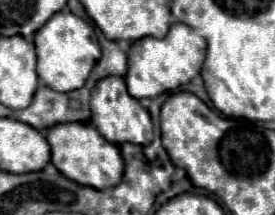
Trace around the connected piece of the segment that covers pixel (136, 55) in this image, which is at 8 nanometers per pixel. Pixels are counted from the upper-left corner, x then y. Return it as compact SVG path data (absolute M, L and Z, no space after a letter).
M175 23L165 39L155 39L155 37L143 37L135 41L129 49L129 71L125 75L127 89L131 97L143 99L143 97L157 97L165 91L175 91L181 85L189 83L193 77L199 75L201 65L205 61L205 51L207 43L203 37L199 37L189 25Z

